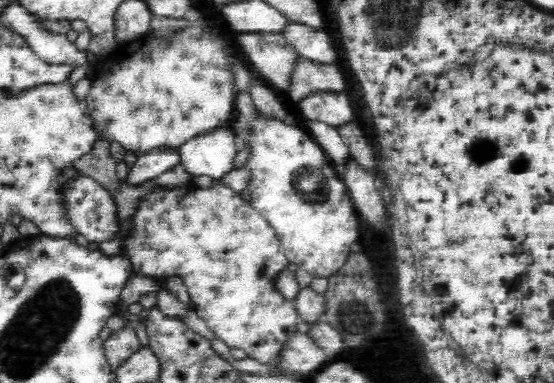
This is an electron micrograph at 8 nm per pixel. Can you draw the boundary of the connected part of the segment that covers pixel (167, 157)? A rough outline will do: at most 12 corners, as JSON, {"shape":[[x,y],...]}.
{"shape":[[177,149],[138,157],[125,182],[135,188],[179,164]]}

